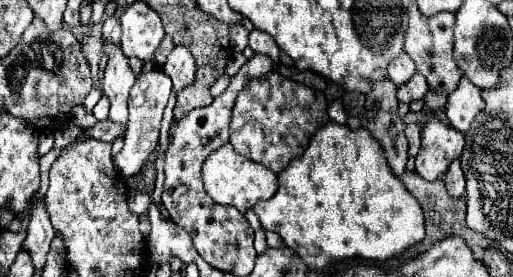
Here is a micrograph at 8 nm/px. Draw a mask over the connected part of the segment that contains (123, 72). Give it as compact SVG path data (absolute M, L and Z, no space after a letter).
M104 40L104 48L106 48L106 56L108 56L108 66L104 72L104 94L110 98L112 106L110 106L110 120L114 122L128 122L128 92L134 86L134 72L130 70L128 58L122 54L122 50Z

